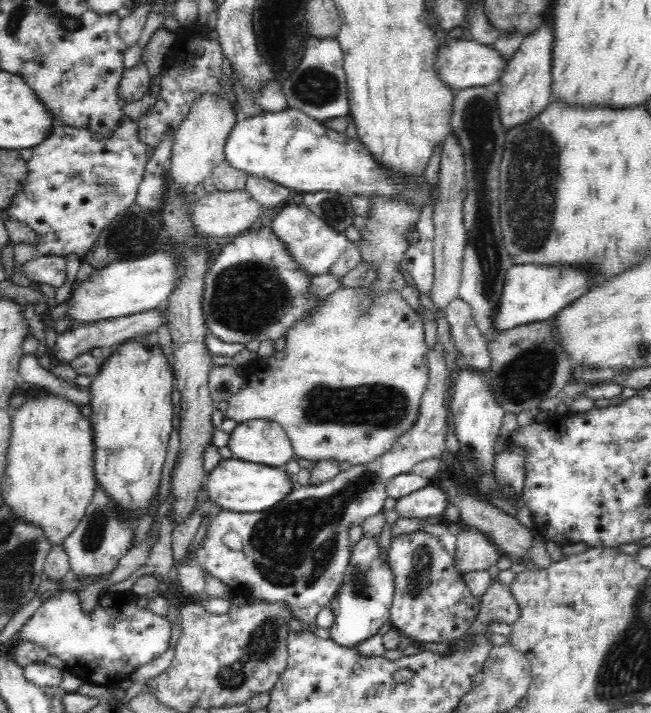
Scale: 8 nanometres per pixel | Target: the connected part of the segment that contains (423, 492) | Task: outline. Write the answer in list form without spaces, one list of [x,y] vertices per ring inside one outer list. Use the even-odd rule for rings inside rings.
[[[429,484],[408,496],[396,499],[394,509],[402,518],[424,519],[443,515],[448,501],[441,488]]]

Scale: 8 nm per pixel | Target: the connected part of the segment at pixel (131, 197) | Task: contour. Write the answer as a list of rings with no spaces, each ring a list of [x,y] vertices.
[[[125,115],[122,116],[122,122],[114,128],[114,132],[104,140],[94,140],[88,129],[78,129],[56,122],[48,138],[32,148],[32,156],[26,161],[26,184],[12,198],[7,214],[34,229],[38,235],[38,242],[34,244],[36,255],[63,257],[76,254],[84,260],[102,229],[135,204],[138,187],[148,162],[146,150],[146,145],[138,139],[137,123]]]

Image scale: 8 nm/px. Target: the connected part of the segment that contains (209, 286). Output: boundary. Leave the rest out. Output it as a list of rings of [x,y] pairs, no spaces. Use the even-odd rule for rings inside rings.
[[[266,226],[259,230],[243,232],[242,236],[235,235],[230,242],[225,244],[218,256],[214,258],[214,262],[212,262],[212,266],[207,270],[205,280],[204,280],[204,292],[202,294],[202,313],[204,313],[204,321],[206,321],[206,327],[208,327],[208,331],[210,333],[214,333],[214,336],[218,337],[218,339],[227,342],[227,343],[242,343],[246,344],[251,340],[259,340],[260,342],[264,342],[264,340],[271,340],[277,338],[282,338],[284,334],[286,334],[286,330],[288,328],[292,328],[298,320],[302,320],[302,318],[306,318],[308,314],[312,314],[316,308],[320,308],[321,302],[318,301],[318,297],[316,297],[316,293],[314,291],[310,291],[310,278],[312,276],[306,275],[300,267],[298,267],[298,261],[294,260],[294,257],[290,255],[290,251],[286,249],[286,245],[274,235],[274,231],[270,229],[270,227]]]

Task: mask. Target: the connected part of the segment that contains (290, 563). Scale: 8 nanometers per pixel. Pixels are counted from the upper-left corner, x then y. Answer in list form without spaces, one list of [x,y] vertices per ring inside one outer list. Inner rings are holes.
[[[437,341],[434,348],[427,349],[428,361],[428,387],[421,399],[421,408],[416,425],[407,433],[402,434],[389,452],[376,460],[360,466],[351,466],[348,470],[340,472],[332,480],[312,485],[300,485],[297,482],[290,490],[290,494],[262,512],[232,512],[226,509],[211,520],[207,527],[204,540],[196,546],[196,556],[199,566],[205,572],[221,580],[228,586],[231,596],[252,596],[258,600],[280,601],[290,607],[292,618],[300,620],[302,628],[316,633],[318,625],[316,615],[322,608],[329,606],[334,598],[342,576],[346,572],[350,560],[351,546],[349,531],[355,525],[362,525],[366,518],[383,511],[384,500],[388,497],[386,490],[388,481],[400,474],[412,473],[414,465],[424,460],[440,458],[446,448],[447,441],[447,414],[445,402],[445,382],[447,378],[446,361],[444,361],[444,346]],[[228,533],[236,533],[242,539],[240,550],[230,549],[222,538]]]

